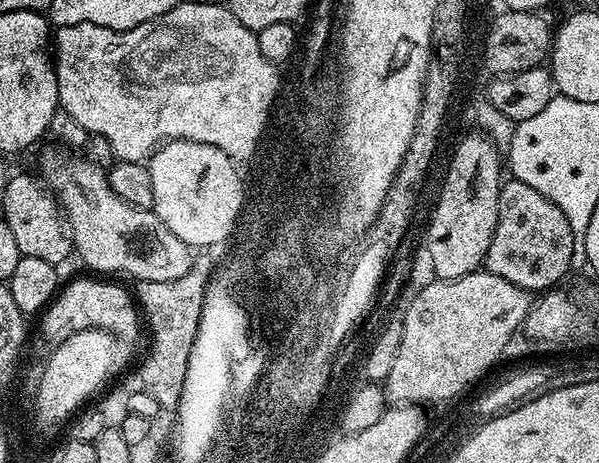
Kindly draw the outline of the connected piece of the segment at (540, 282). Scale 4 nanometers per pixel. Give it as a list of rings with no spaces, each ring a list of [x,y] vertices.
[[[510,178],[498,195],[498,217],[492,242],[488,246],[485,271],[507,282],[526,288],[531,294],[541,294],[563,283],[566,271],[574,260],[576,238],[568,218],[560,214],[560,206],[548,202],[540,190],[524,186],[524,182]]]

